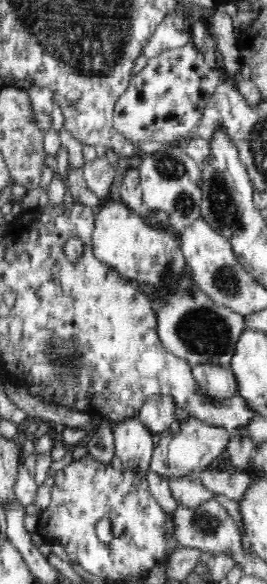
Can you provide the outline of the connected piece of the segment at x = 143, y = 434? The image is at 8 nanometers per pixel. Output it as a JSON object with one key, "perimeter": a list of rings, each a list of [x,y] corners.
{"perimeter":[[[139,417],[125,418],[114,423],[115,454],[120,458],[123,469],[146,475],[154,450],[152,436]]]}

